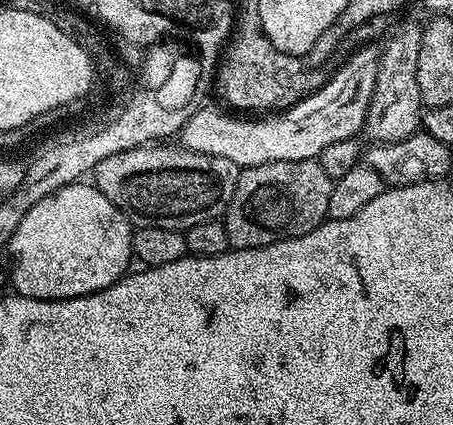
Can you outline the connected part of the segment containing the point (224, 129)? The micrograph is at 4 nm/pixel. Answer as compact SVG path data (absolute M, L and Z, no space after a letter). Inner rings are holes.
M356 50L333 72L329 82L325 81L288 110L267 116L237 116L223 109L193 109L178 135L179 145L206 156L222 156L241 168L271 162L319 159L323 150L355 139L356 133L359 135L363 131L368 111L372 109L379 67L380 54L377 51Z

